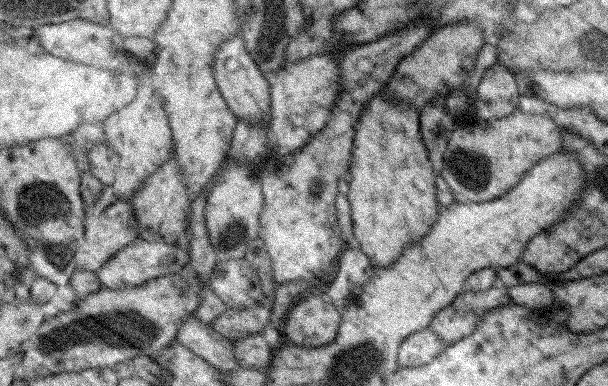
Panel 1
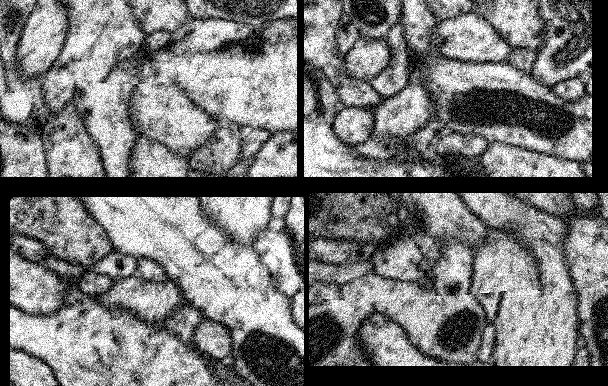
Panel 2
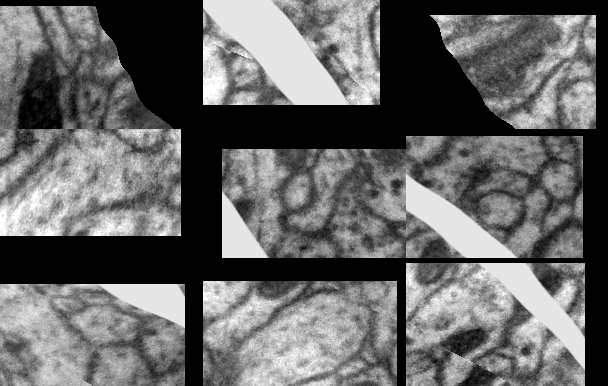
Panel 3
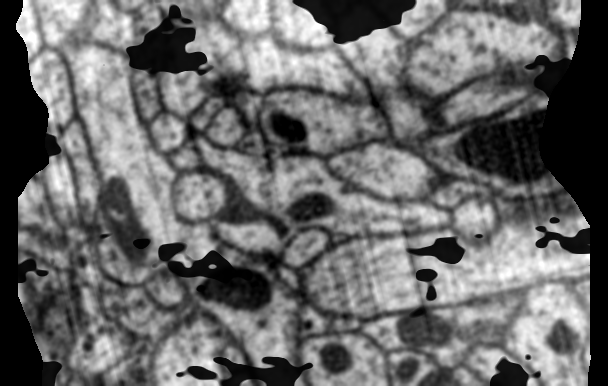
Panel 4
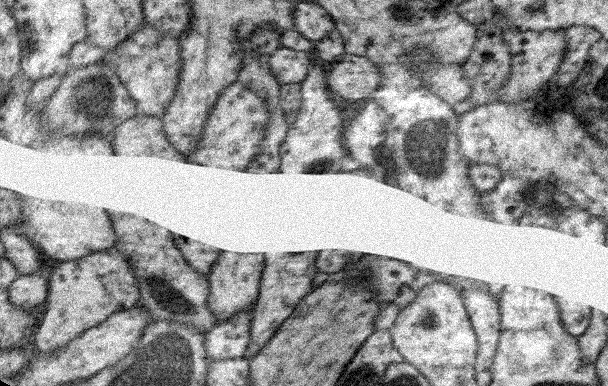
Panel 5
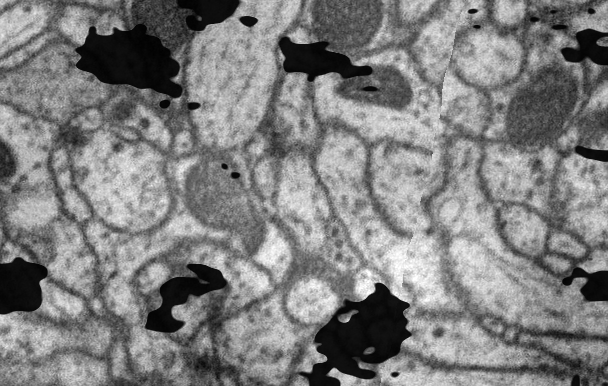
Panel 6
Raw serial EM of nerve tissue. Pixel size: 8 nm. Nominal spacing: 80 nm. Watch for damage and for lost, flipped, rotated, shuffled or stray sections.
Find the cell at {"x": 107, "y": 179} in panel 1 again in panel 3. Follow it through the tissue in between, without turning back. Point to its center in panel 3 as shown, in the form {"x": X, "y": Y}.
{"x": 102, "y": 323}

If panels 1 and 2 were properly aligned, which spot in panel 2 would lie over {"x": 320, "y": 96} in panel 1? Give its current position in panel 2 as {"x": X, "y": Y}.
{"x": 570, "y": 255}

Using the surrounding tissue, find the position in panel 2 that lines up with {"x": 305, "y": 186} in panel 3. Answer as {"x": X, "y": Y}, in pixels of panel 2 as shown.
{"x": 224, "y": 346}

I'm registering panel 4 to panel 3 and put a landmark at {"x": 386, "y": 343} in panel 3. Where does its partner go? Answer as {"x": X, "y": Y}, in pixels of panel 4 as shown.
{"x": 289, "y": 327}

